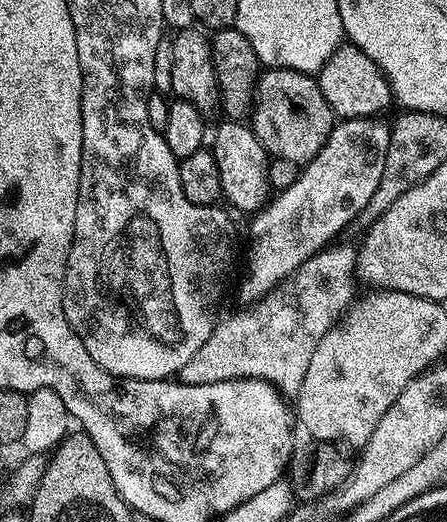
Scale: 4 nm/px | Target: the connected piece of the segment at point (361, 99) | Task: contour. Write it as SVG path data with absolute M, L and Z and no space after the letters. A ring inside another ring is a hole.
M342 43L323 63L321 72L316 74L319 87L323 91L323 99L333 109L338 118L372 117L376 118L394 100L393 90L389 88L389 80L381 72L379 66L365 54L358 45Z

